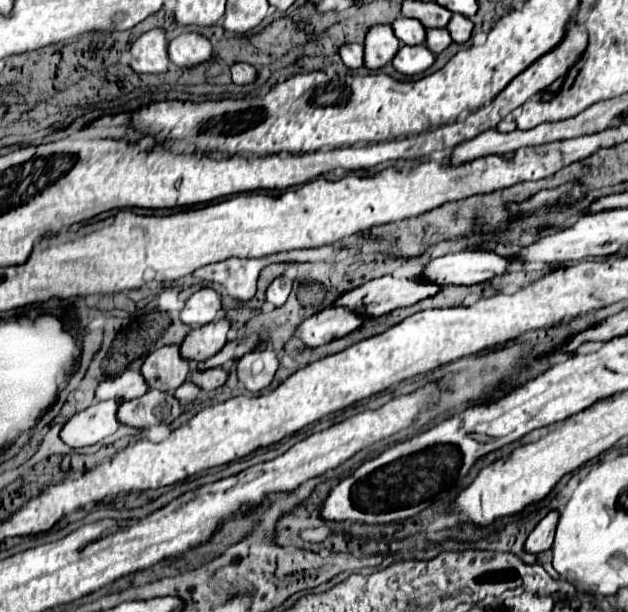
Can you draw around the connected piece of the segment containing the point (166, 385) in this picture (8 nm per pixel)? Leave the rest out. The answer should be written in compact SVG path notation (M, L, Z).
M163 346L145 358L141 374L149 388L171 392L185 382L191 366L193 364L181 356L179 346Z

